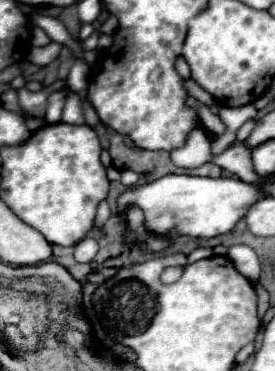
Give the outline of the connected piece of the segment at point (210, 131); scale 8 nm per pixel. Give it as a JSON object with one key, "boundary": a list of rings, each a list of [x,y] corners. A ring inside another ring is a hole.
{"boundary":[[[188,99],[188,105],[194,107],[194,109],[200,113],[202,131],[204,131],[208,137],[214,137],[214,139],[216,139],[216,137],[224,135],[226,125],[222,123],[222,119],[220,119],[216,113],[212,113],[204,103],[200,103],[200,101],[196,101],[196,99]]]}

